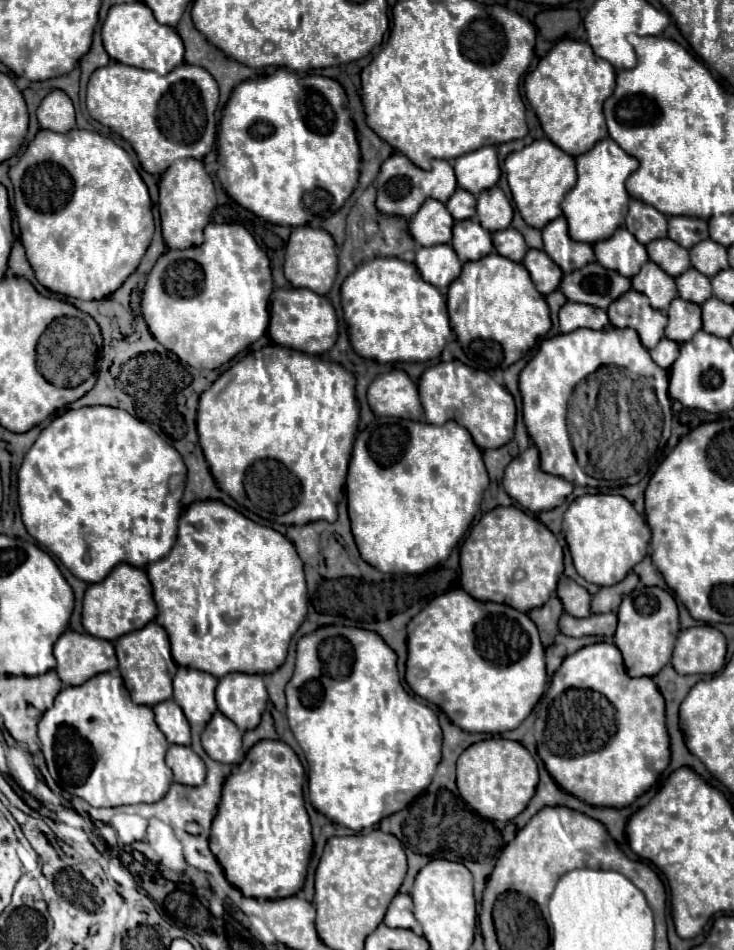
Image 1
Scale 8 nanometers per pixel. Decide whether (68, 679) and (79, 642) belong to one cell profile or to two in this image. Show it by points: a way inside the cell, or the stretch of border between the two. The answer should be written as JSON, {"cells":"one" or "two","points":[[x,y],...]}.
{"cells":"one","points":[[73,664]]}

